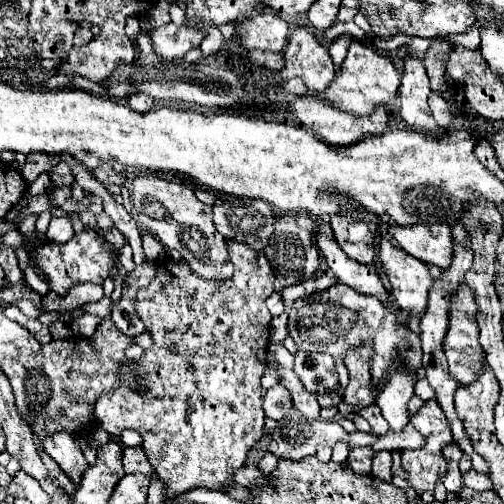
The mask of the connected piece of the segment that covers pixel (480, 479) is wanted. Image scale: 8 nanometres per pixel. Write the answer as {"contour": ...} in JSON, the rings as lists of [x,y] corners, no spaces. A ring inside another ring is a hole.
{"contour":[[[473,468],[461,476],[463,476],[463,486],[469,486],[475,492],[493,490],[493,482],[489,480],[489,476],[481,476],[481,472],[473,472]]]}

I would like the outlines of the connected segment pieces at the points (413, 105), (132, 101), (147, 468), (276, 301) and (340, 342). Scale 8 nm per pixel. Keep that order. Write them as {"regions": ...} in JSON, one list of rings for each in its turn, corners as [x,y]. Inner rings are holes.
{"regions":[[[[407,54],[403,60],[399,98],[401,98],[401,116],[409,126],[421,130],[437,130],[437,122],[433,120],[427,106],[429,92],[431,92],[429,78],[423,62]]],[[[137,92],[137,94],[131,94],[127,98],[127,104],[137,110],[137,112],[149,112],[153,108],[153,98],[149,94],[143,94],[143,92]]],[[[141,446],[137,448],[123,448],[123,466],[125,466],[125,472],[127,474],[133,474],[133,472],[139,472],[139,474],[151,474],[153,466],[149,464],[149,458],[145,456],[145,450]]],[[[273,292],[269,298],[267,298],[267,308],[277,316],[277,314],[281,314],[283,312],[283,296],[281,296],[281,292]]],[[[335,284],[327,290],[321,292],[313,292],[307,294],[305,298],[299,298],[291,308],[287,308],[289,314],[289,334],[295,340],[297,348],[303,352],[331,352],[331,356],[343,358],[345,352],[349,352],[351,348],[359,346],[365,340],[373,340],[375,342],[375,354],[373,354],[373,382],[379,384],[381,380],[387,378],[391,366],[393,366],[393,358],[397,356],[397,346],[403,342],[411,342],[413,350],[407,356],[407,362],[411,364],[413,370],[419,368],[421,364],[421,340],[407,330],[407,326],[401,326],[395,318],[395,314],[391,314],[387,310],[387,306],[383,306],[377,298],[373,296],[365,296],[359,294],[357,290],[351,292],[353,288],[349,288],[347,284]],[[331,322],[335,322],[343,332],[337,332],[341,336],[335,336],[335,342],[323,342],[323,334],[325,330],[331,326]]]]}

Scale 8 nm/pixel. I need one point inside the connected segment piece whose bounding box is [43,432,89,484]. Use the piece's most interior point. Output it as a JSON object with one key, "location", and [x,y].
{"location":[63,448]}

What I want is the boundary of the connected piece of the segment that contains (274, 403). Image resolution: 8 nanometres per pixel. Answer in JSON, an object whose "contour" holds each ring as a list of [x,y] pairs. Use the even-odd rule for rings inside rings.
{"contour":[[[281,384],[269,388],[267,394],[263,396],[263,410],[273,420],[281,420],[283,416],[287,416],[287,412],[291,410],[291,406],[293,406],[291,404],[291,394]]]}

